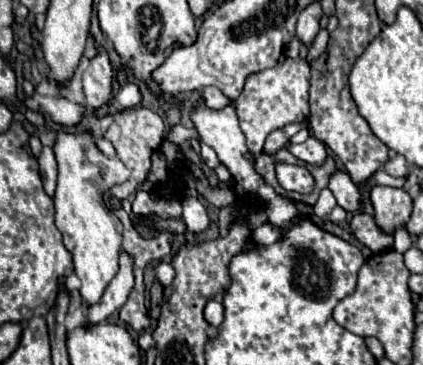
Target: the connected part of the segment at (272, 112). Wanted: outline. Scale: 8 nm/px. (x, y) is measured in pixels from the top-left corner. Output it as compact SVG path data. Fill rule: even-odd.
M286 58L284 62L266 68L262 72L254 72L252 76L248 76L244 90L238 98L230 99L222 93L218 88L204 88L202 97L206 106L220 110L227 104L236 104L238 110L238 118L240 118L240 126L242 132L246 136L248 142L248 150L256 156L262 152L264 140L272 130L278 130L286 124L298 124L304 122L310 108L308 108L308 88L310 88L310 66L304 58Z

